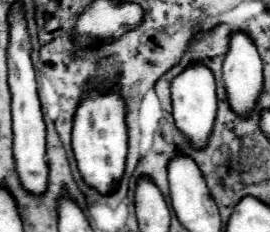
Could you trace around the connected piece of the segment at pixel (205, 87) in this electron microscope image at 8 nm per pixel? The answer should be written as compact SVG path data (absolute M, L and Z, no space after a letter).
M205 65L187 67L171 85L171 101L173 101L173 117L175 117L177 129L185 135L191 147L205 149L209 143L209 135L213 133L213 121L217 115L213 73Z

